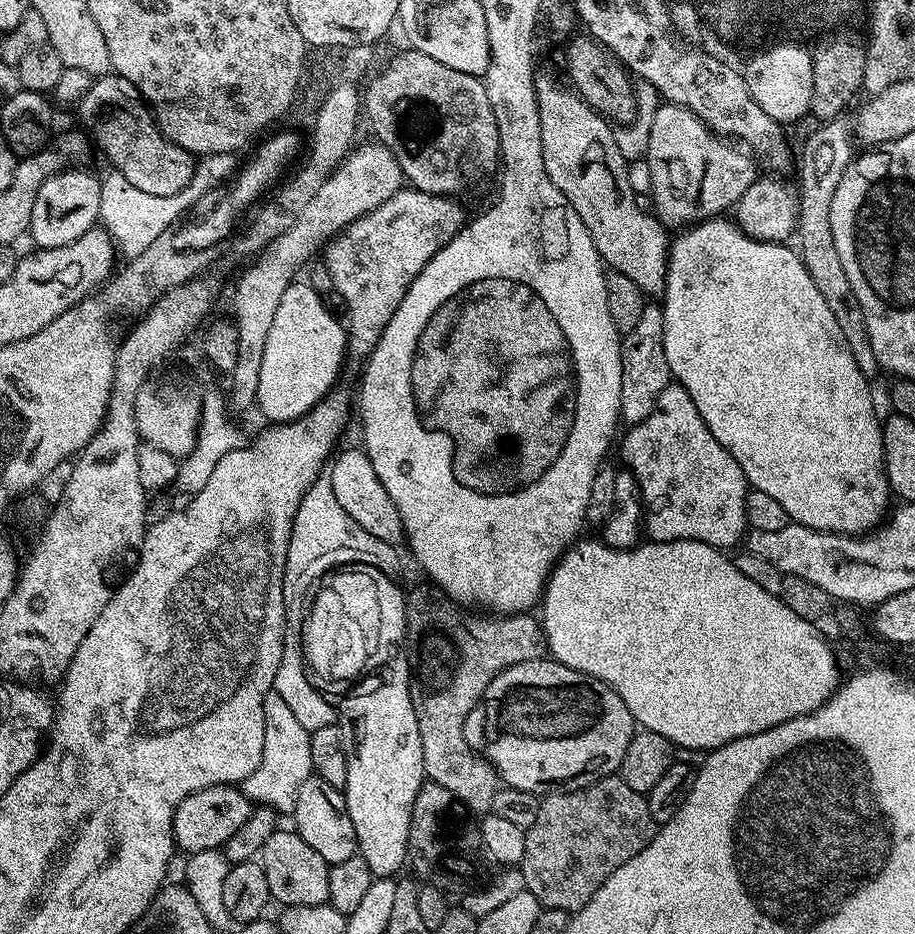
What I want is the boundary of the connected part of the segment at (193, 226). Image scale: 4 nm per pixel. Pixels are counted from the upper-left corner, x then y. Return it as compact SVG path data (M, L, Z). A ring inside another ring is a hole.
M278 132L264 141L245 164L235 184L208 214L196 222L181 223L168 228L168 246L181 251L193 251L221 245L223 239L231 232L238 214L240 216L255 203L253 201L281 174L287 162L295 156L299 146L300 140L294 132Z

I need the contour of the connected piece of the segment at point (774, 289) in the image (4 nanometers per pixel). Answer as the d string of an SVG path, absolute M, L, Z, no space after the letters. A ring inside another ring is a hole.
M728 218L702 220L699 224L685 227L677 235L681 236L671 241L668 250L668 273L662 307L664 349L672 380L682 385L690 398L694 398L694 406L698 406L702 422L706 422L710 434L714 434L714 438L718 438L718 442L730 450L738 466L742 466L742 474L746 474L749 485L778 501L778 506L786 510L791 523L817 528L820 532L843 532L846 536L867 534L885 519L890 501L888 475L884 472L884 429L881 417L876 417L869 377L858 370L858 362L854 362L854 354L850 354L846 338L842 338L838 321L834 319L830 306L826 306L826 298L822 298L818 286L814 286L814 278L810 278L799 251L787 243L775 244L750 238L731 219L724 219Z

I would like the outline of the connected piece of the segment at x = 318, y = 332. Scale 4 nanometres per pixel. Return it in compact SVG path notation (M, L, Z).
M295 280L278 302L266 336L258 376L256 406L271 423L296 420L334 387L347 355L347 329L326 308L321 296L303 280Z

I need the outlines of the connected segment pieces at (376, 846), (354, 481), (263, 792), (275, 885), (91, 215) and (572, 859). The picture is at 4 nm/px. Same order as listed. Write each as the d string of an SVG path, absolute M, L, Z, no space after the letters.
M353 563L329 571L323 577L325 588L313 595L304 621L303 651L316 652L312 664L324 676L328 672L328 652L337 652L344 660L364 660L368 673L352 688L352 693L338 704L340 741L346 754L346 786L343 788L346 810L354 822L358 854L370 866L373 877L392 878L408 860L410 814L414 798L426 783L422 762L422 734L418 734L418 718L408 689L408 657L404 635L406 596L389 573L372 564Z
M356 446L346 449L338 456L330 464L332 489L334 498L338 498L338 506L342 506L342 510L346 510L354 518L354 522L358 522L362 530L366 530L366 534L374 534L374 538L393 546L403 545L404 523L390 494L386 494L386 486L382 486L378 474L374 474L374 462L370 462L367 452L363 447Z
M274 690L266 694L266 742L262 750L262 762L258 762L258 770L254 770L254 774L250 774L250 778L246 778L242 785L242 791L249 800L260 806L272 807L280 814L295 813L298 790L302 787L302 782L313 775L310 758L312 734L306 730L306 726L298 723L297 709L291 706L293 707L288 696Z
M277 830L266 838L258 862L266 874L266 886L270 886L270 897L280 906L318 906L328 903L330 894L330 865L313 850L294 830Z
M69 166L46 178L46 182L42 182L42 190L38 190L38 198L34 198L34 210L30 214L28 232L32 236L33 245L36 248L70 246L70 242L82 238L86 230L97 227L101 183L101 177L87 172L84 166Z
M613 774L594 782L585 788L573 792L554 792L545 795L540 802L538 818L524 834L526 854L522 858L519 870L524 875L527 892L538 898L541 909L553 908L574 914L594 898L596 891L634 854L638 854L656 837L658 826L650 814L650 806L645 793L630 790L618 774Z

